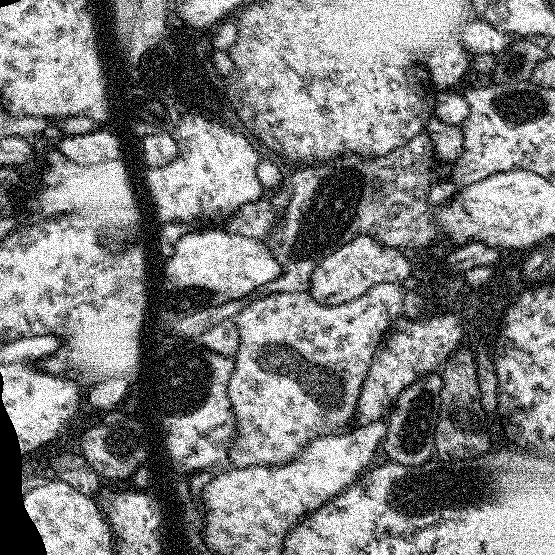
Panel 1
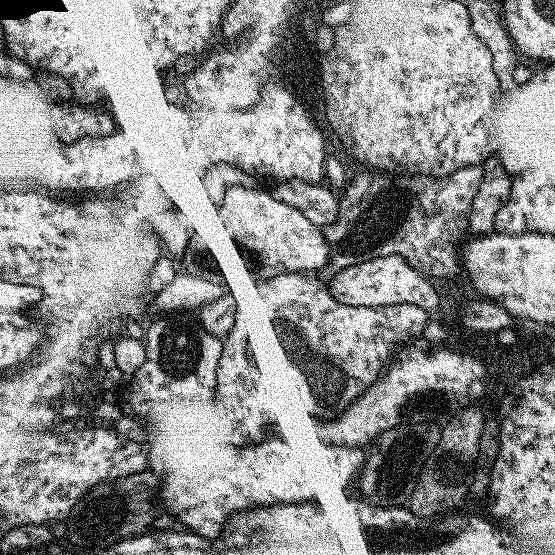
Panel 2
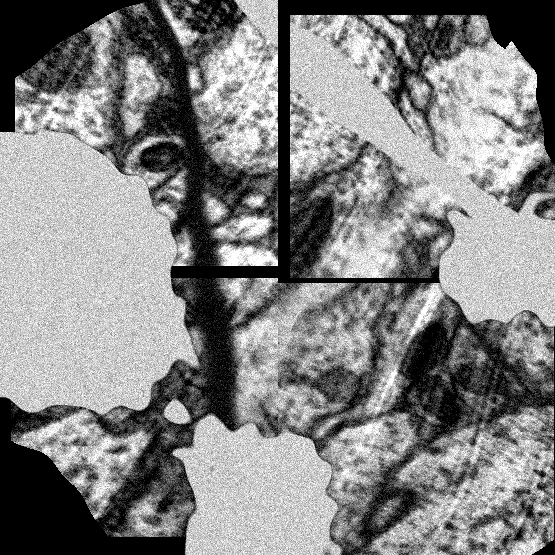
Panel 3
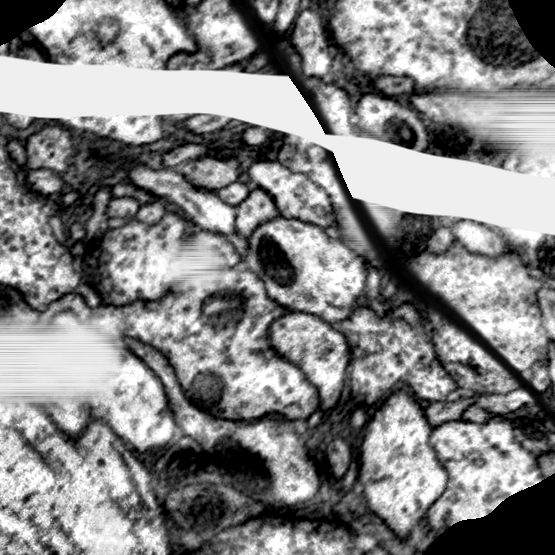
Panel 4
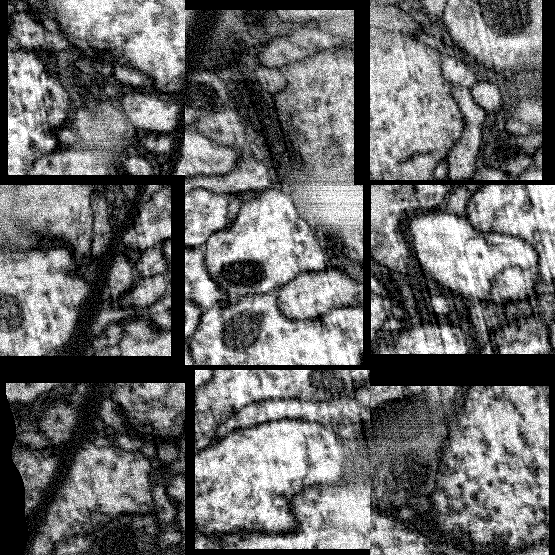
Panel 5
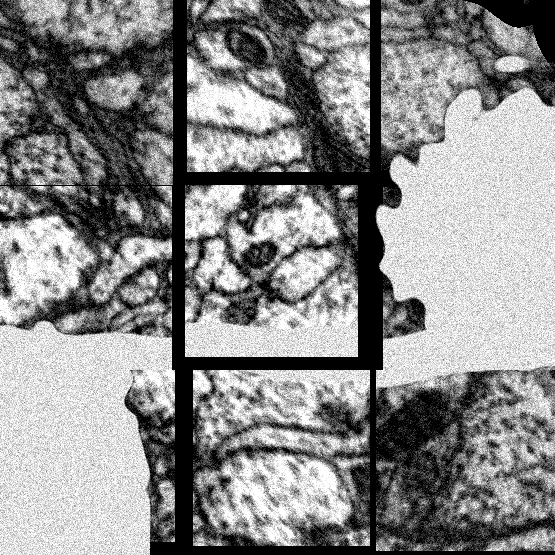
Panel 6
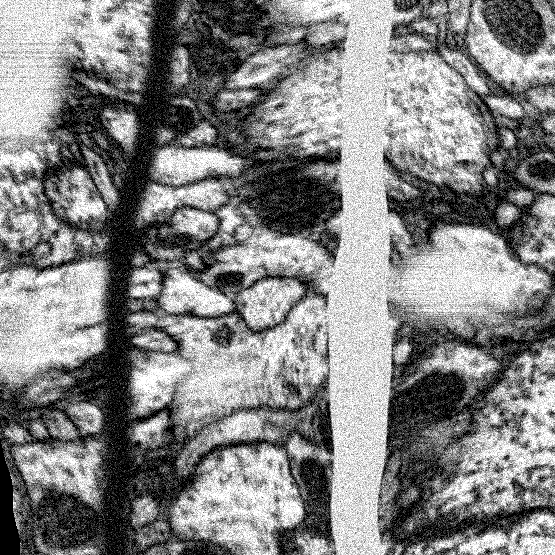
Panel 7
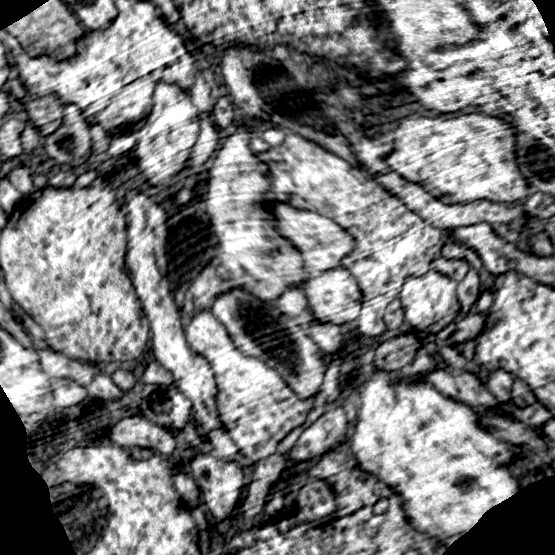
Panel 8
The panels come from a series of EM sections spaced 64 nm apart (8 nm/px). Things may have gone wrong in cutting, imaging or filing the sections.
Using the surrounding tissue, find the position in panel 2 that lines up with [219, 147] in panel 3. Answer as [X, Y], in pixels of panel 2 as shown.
[337, 98]

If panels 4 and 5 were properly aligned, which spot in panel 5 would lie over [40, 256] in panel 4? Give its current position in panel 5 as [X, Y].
[102, 468]

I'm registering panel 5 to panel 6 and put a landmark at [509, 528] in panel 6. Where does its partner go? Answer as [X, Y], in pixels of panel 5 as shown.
[499, 548]

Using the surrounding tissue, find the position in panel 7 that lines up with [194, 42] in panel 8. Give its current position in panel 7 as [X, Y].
[542, 335]

